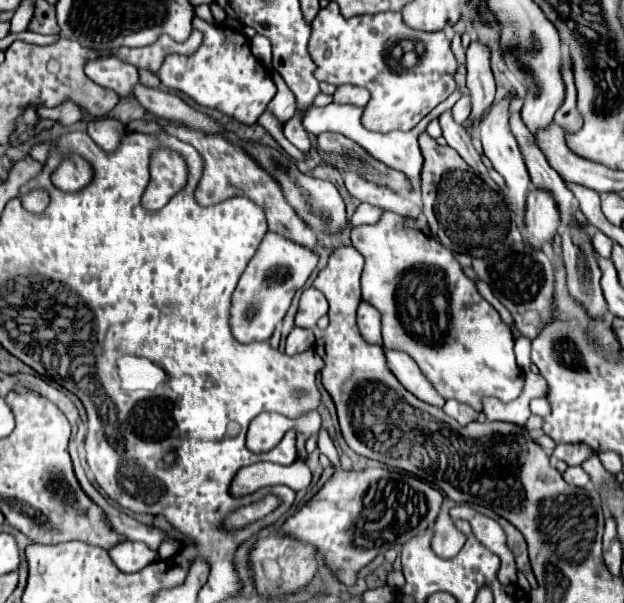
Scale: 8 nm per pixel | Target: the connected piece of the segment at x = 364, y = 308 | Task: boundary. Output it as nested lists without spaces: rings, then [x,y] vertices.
[[[360,303],[360,309],[358,309],[358,327],[360,327],[360,333],[362,337],[368,341],[368,343],[374,343],[374,345],[380,345],[382,347],[382,329],[380,329],[380,315],[378,311],[368,305],[368,303]]]

